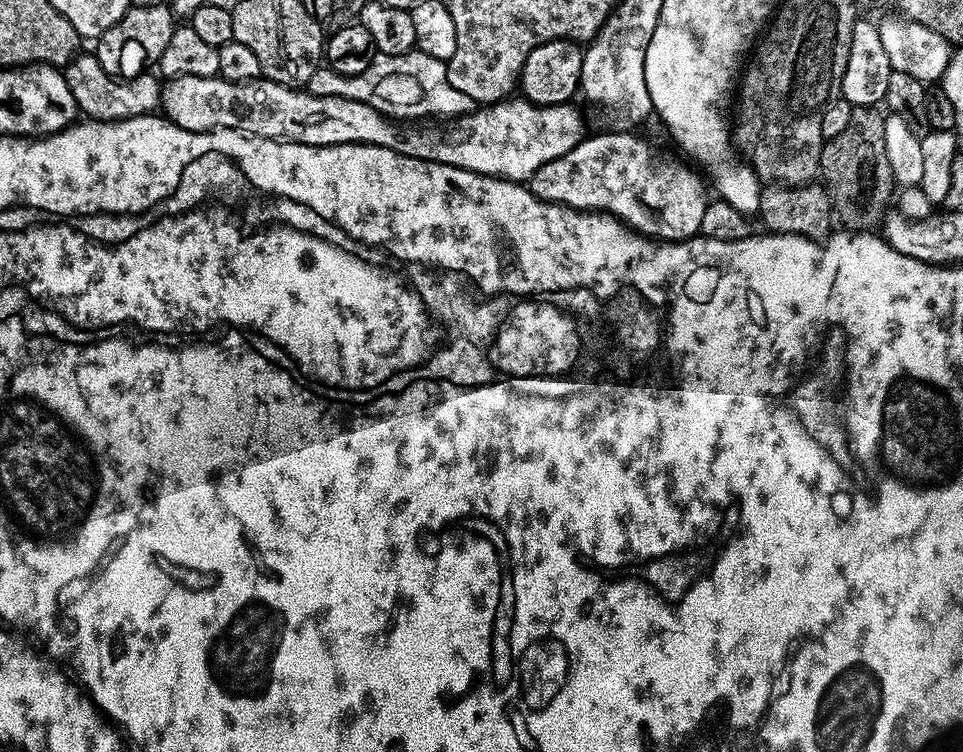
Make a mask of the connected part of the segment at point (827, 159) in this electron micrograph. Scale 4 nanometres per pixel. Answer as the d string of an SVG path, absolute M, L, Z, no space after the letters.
M875 107L853 108L846 130L827 141L820 155L819 175L828 190L833 213L846 212L839 223L853 234L879 229L894 200L894 181L886 158L885 117L876 111Z

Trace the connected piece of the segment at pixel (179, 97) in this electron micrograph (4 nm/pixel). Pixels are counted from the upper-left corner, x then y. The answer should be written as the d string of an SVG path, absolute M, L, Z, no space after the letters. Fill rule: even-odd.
M184 75L169 79L160 93L161 111L165 117L182 129L191 132L210 132L228 129L246 136L259 136L261 140L281 140L287 144L309 144L310 146L334 146L335 144L377 144L394 150L403 156L419 160L434 160L438 164L449 164L477 172L483 176L497 176L499 180L517 182L531 181L534 173L546 162L562 158L580 141L585 139L584 120L571 103L542 106L523 98L509 98L495 104L477 107L466 116L457 116L449 128L412 128L403 132L395 128L393 121L369 104L342 98L341 96L314 96L307 90L287 88L273 80L250 80L246 84L231 84L219 76L198 78Z

